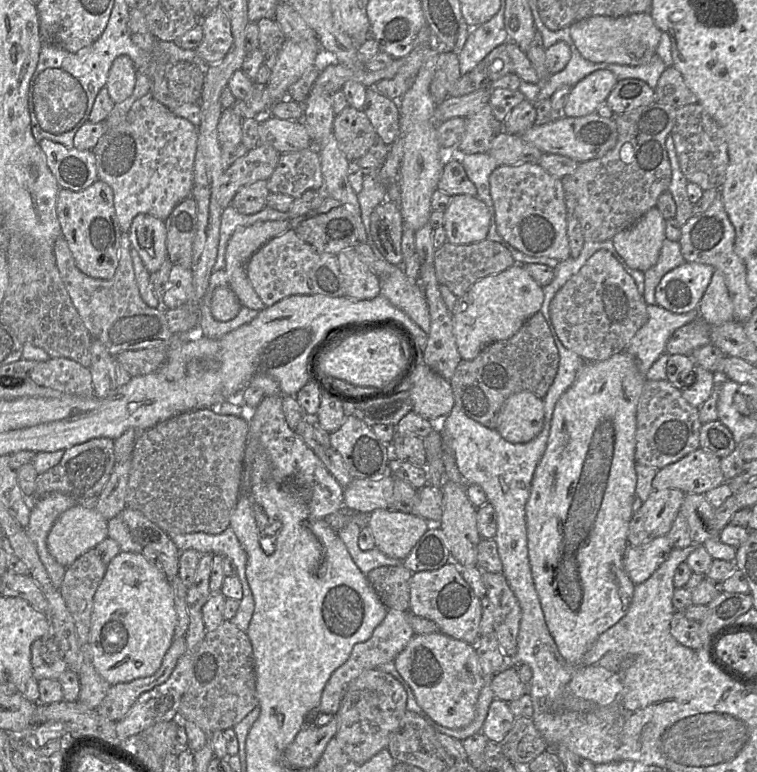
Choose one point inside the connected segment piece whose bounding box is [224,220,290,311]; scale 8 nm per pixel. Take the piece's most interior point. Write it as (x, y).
(244, 242)

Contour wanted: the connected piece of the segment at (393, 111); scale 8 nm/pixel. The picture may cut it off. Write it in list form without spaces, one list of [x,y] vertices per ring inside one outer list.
[[[372,87],[367,88],[363,111],[372,123],[380,142],[391,145],[399,135],[399,102]]]

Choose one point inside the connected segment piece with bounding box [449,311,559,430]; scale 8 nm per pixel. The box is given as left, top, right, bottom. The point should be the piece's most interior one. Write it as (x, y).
(528, 361)

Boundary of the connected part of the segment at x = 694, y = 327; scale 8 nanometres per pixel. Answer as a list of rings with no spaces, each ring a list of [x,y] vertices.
[[[698,317],[673,332],[666,344],[666,353],[691,356],[694,350],[711,343],[710,332],[711,325]]]

